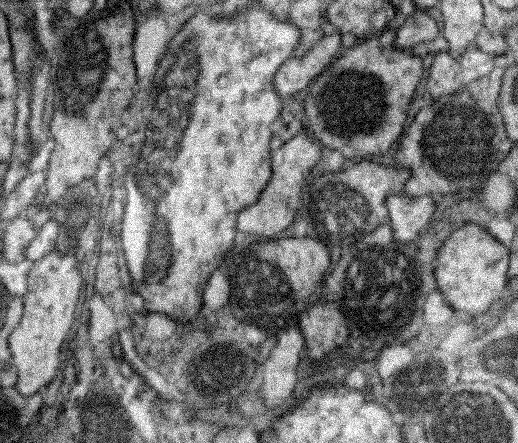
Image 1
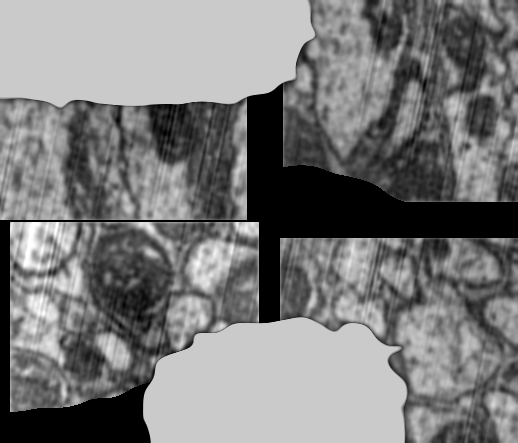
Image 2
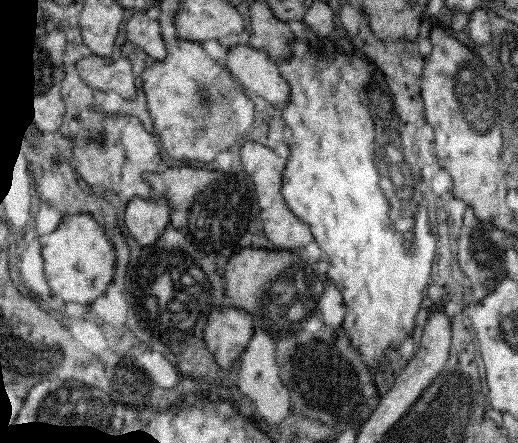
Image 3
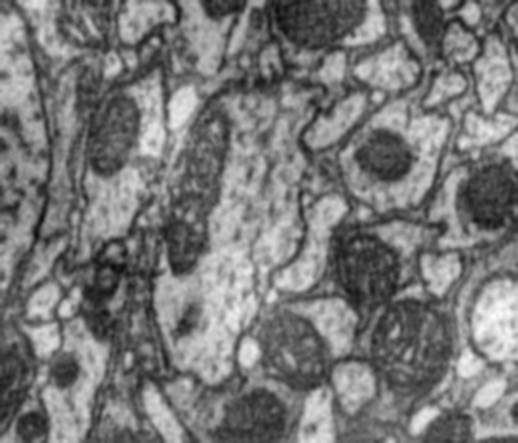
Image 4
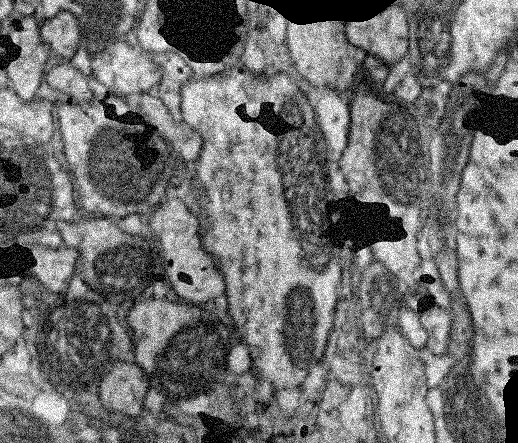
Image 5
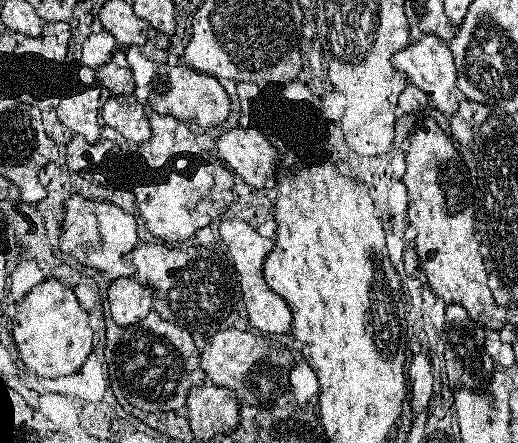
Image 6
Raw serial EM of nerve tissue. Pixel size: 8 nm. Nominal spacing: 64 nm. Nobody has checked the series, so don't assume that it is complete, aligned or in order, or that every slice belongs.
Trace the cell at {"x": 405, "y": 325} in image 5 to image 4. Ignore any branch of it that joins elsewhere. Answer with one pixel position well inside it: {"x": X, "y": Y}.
{"x": 69, "y": 307}

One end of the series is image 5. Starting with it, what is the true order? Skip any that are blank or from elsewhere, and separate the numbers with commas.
5, 1, 4, 3, 2, 6

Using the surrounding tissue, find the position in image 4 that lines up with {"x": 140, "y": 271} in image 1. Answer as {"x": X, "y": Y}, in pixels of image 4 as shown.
{"x": 171, "y": 325}

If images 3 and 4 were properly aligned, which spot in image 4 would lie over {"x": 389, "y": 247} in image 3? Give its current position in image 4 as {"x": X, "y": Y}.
{"x": 194, "y": 294}

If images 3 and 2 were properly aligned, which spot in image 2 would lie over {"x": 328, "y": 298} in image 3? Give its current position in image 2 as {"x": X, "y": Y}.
{"x": 302, "y": 70}

